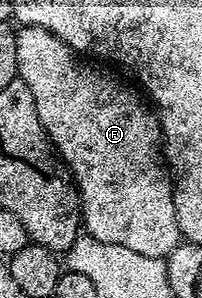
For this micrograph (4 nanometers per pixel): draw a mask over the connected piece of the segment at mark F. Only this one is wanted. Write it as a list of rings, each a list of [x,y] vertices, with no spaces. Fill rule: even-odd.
[[[24,26],[16,32],[16,71],[19,79],[30,86],[34,106],[38,106],[38,118],[53,149],[68,165],[76,181],[83,231],[98,238],[98,242],[126,246],[126,250],[146,254],[146,258],[164,260],[182,243],[182,237],[178,214],[174,210],[174,180],[162,155],[162,133],[157,113],[139,91],[131,92],[122,81],[91,68],[87,62],[73,52],[70,45],[50,34],[50,30]]]

